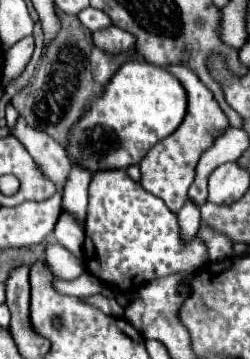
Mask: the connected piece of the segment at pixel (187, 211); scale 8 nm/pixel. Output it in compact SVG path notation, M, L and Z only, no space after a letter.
M188 201L180 211L178 211L178 223L180 223L180 235L184 235L186 243L188 239L194 239L200 227L200 209Z

